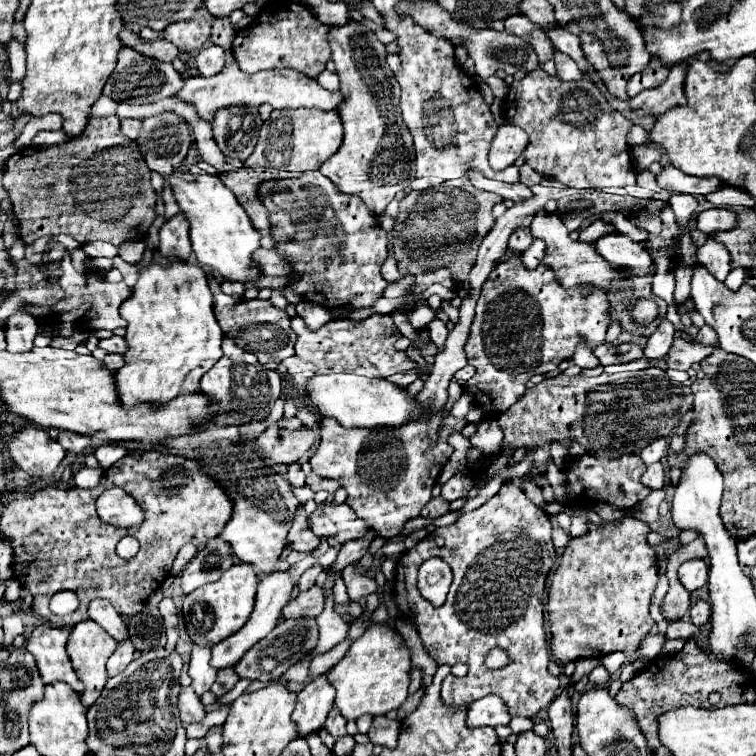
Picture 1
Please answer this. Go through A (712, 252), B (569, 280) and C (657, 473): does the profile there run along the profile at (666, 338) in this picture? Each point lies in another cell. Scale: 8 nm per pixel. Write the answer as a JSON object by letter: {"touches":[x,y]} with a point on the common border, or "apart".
{"A":"apart","B":"apart","C":"apart"}

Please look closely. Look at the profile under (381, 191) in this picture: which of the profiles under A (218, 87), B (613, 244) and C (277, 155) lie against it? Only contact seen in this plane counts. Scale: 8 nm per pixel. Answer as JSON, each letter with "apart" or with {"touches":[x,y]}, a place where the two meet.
{"A":{"touches":[342,99]},"B":"apart","C":{"touches":[340,143]}}

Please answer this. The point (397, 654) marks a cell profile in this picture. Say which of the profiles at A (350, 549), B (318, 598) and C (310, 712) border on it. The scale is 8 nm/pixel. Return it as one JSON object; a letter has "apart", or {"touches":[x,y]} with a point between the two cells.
{"A":"apart","B":"apart","C":{"touches":[333,687]}}

